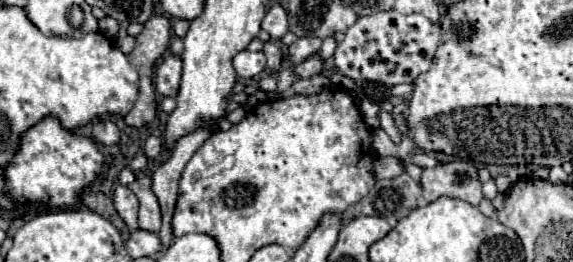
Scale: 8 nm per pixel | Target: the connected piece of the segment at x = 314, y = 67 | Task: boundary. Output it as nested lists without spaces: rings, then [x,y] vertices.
[[[315,53],[315,55],[311,55],[309,59],[305,59],[303,63],[299,63],[297,67],[295,67],[295,71],[297,71],[297,75],[299,77],[313,77],[313,75],[319,75],[321,71],[323,71],[323,59],[321,59],[321,55],[319,53]]]

